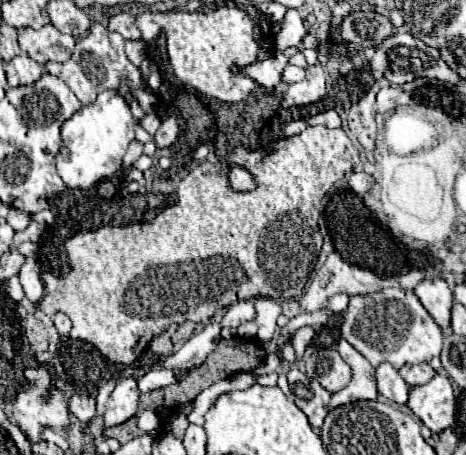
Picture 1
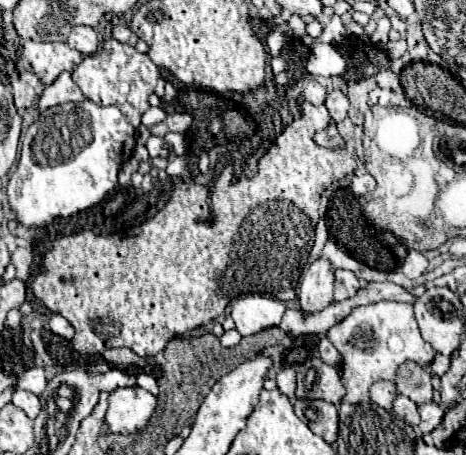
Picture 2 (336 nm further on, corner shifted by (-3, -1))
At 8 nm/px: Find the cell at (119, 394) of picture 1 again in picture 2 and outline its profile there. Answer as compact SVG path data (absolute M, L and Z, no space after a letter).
M133 385L115 389L109 395L109 409L105 423L111 433L129 435L143 429L157 407L157 397L149 391Z

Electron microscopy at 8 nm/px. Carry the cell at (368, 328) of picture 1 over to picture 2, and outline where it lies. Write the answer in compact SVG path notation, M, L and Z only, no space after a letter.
M377 301L369 305L353 307L353 311L327 331L327 337L341 353L341 381L345 383L345 397L351 405L369 401L369 387L375 381L395 381L397 367L405 361L419 365L433 361L433 347L423 341L417 321L413 317L413 305L397 301Z

